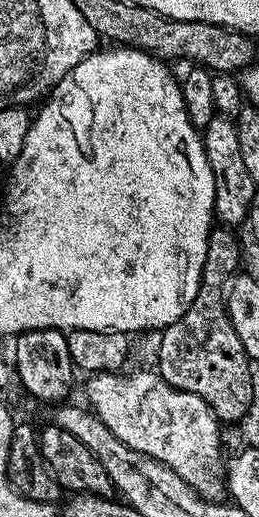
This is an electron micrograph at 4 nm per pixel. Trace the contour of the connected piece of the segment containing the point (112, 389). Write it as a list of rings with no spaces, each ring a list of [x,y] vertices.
[[[123,372],[97,373],[89,376],[88,401],[96,418],[103,423],[114,436],[126,443],[134,451],[142,451],[154,460],[175,471],[194,492],[205,499],[220,499],[226,493],[226,456],[220,450],[221,422],[216,420],[212,408],[197,393],[187,393],[176,389],[160,377],[159,372],[132,373],[124,378]]]

